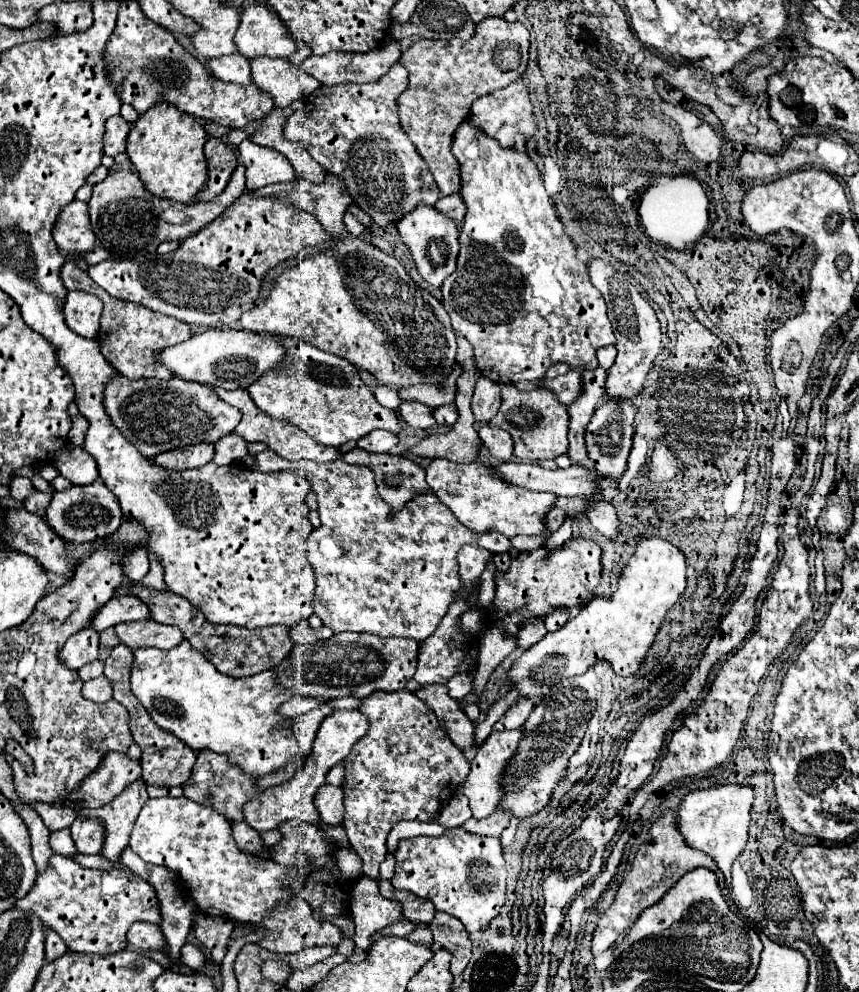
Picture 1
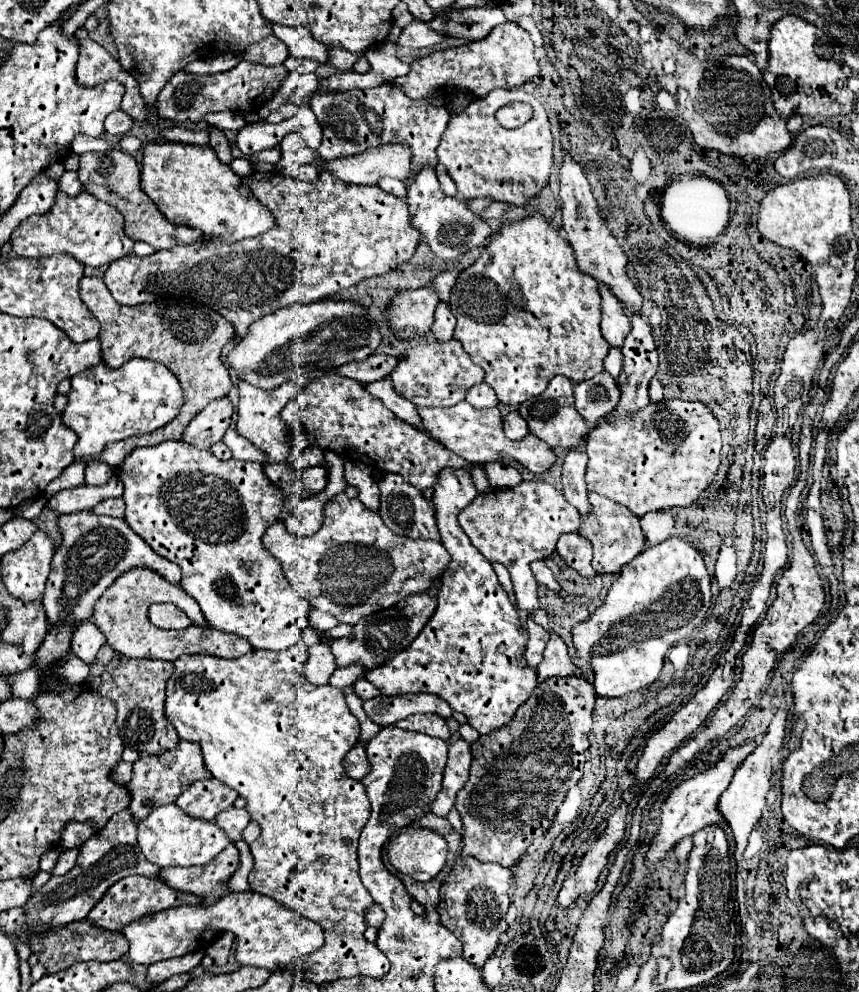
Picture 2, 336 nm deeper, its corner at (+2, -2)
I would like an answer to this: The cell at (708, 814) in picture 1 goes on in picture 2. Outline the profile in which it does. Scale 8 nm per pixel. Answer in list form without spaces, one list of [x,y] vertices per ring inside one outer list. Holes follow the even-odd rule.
[[[779,710],[777,716],[773,716],[771,724],[769,724],[769,730],[767,734],[763,736],[761,744],[745,758],[745,762],[741,764],[741,768],[737,768],[729,788],[721,794],[721,800],[719,800],[719,812],[723,812],[725,820],[729,822],[731,830],[733,830],[733,836],[735,836],[735,858],[743,856],[745,852],[745,840],[749,838],[751,830],[755,828],[757,820],[761,818],[761,812],[763,812],[763,806],[765,806],[765,800],[767,800],[767,792],[771,788],[771,772],[773,772],[773,766],[771,766],[771,760],[775,756],[775,752],[781,748],[783,744],[783,736],[785,736],[785,722],[787,722],[787,712],[785,710]]]

